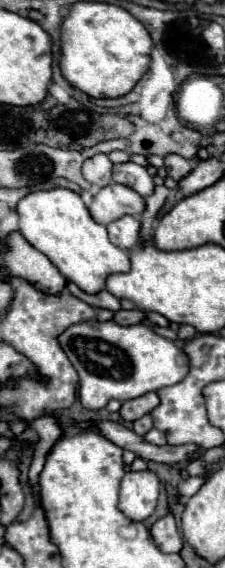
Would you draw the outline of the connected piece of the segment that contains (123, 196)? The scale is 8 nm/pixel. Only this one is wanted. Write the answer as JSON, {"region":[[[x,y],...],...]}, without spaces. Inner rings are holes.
{"region":[[[114,183],[100,189],[88,209],[96,223],[108,225],[124,215],[140,215],[146,209],[146,203],[134,189]]]}

